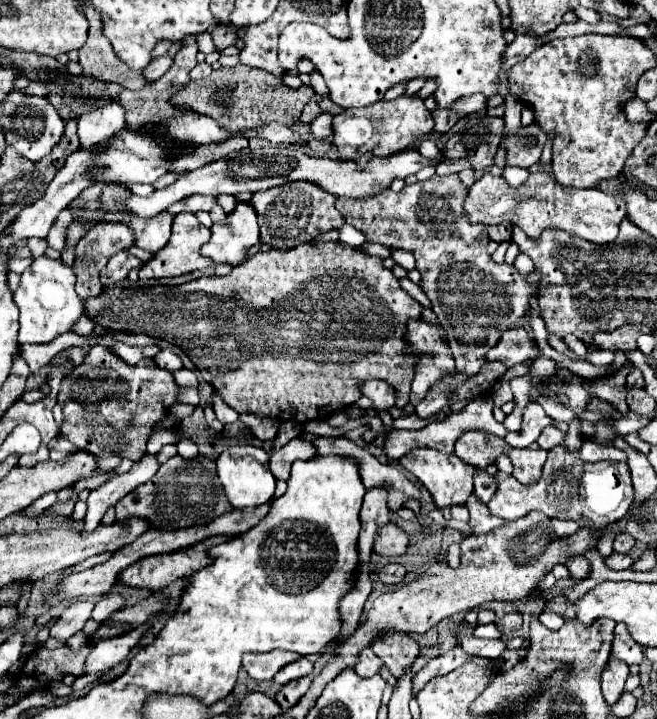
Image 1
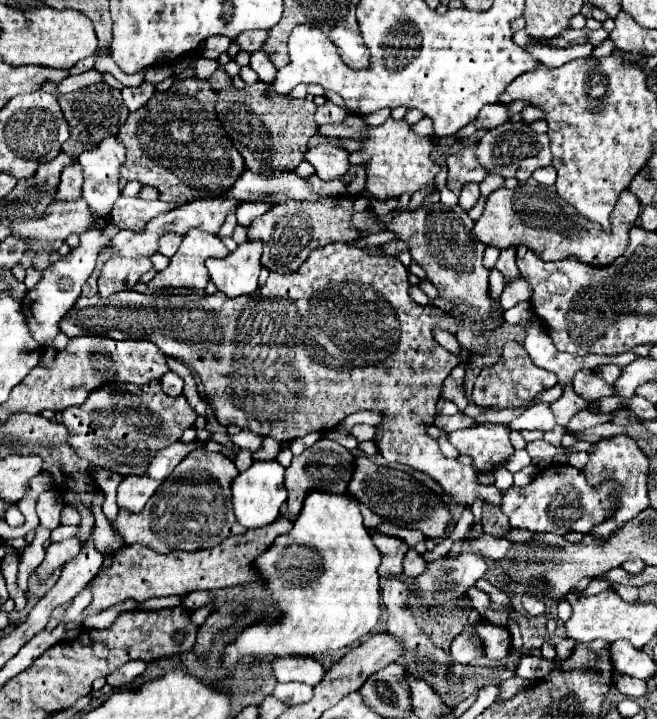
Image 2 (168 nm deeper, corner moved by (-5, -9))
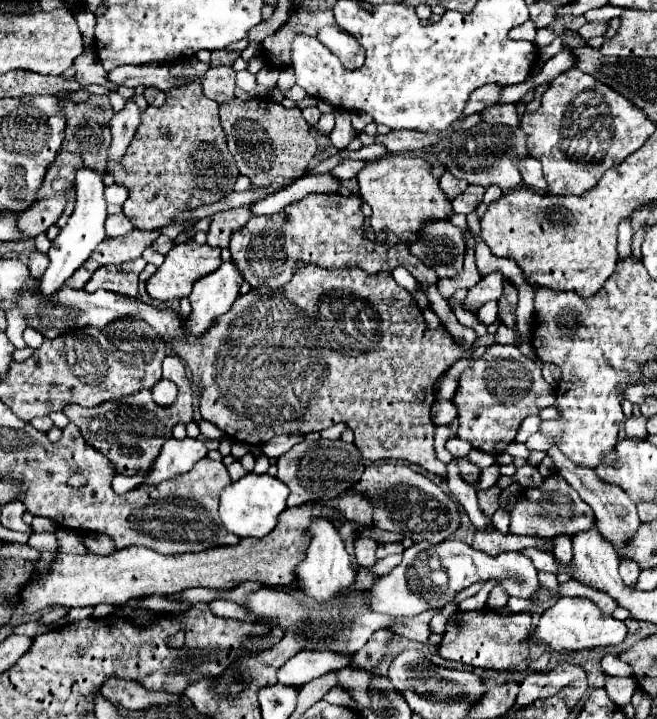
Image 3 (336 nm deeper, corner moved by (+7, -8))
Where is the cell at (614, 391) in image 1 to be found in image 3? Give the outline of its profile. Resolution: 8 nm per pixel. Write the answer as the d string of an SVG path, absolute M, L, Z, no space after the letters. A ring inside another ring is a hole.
M444 399L434 401L434 405L432 405L434 425L450 425L456 419L456 415L458 415L458 411L452 401L444 401Z

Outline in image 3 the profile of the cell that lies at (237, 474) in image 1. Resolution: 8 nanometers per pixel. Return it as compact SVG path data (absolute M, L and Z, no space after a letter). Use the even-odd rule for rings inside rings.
M246 473L238 481L230 483L222 495L220 495L220 519L228 533L234 533L238 537L264 537L270 533L276 525L276 517L286 509L286 497L288 487L268 473L256 475Z

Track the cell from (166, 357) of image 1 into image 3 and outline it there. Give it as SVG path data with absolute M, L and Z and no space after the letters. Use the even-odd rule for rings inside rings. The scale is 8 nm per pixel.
M162 379L154 385L152 397L158 405L172 405L176 401L176 385L168 379Z

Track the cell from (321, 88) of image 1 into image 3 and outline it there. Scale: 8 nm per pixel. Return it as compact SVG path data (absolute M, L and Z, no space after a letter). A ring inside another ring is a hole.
M322 113L318 123L316 123L316 131L318 133L330 133L334 129L334 115L332 113Z

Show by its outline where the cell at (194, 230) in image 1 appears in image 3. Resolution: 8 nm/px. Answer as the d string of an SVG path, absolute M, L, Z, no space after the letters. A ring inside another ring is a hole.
M186 241L186 243L178 243L170 249L170 253L166 253L164 263L158 267L158 271L146 281L146 291L150 297L158 299L158 301L168 301L168 299L182 299L188 297L192 291L194 281L198 281L200 277L216 271L220 265L220 249L214 249L210 245L198 245L196 241Z

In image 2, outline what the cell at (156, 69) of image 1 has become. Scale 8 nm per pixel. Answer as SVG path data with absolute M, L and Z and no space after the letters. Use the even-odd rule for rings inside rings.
M142 84L138 88L124 88L122 90L122 98L124 98L124 104L130 112L136 112L140 110L140 106L144 106L154 94L154 84Z

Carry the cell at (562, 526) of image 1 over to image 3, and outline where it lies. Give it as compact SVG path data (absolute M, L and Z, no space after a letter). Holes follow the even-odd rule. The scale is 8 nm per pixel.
M558 535L554 541L556 541L554 543L554 555L556 555L556 559L562 561L562 563L572 561L572 543L570 543L570 537Z

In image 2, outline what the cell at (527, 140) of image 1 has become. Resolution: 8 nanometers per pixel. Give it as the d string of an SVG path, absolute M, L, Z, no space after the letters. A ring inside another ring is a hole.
M506 122L502 126L496 126L494 130L488 130L476 148L476 158L480 166L484 166L490 174L498 174L502 178L516 178L520 184L530 180L532 172L548 166L552 162L548 136L536 134L528 124L524 122Z

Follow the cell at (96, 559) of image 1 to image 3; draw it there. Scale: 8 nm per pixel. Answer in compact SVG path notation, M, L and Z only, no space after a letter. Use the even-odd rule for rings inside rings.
M116 475L116 477L112 477L112 489L114 489L116 493L126 493L126 491L134 489L134 487L142 481L142 477L144 477L144 475L136 475L136 477Z

